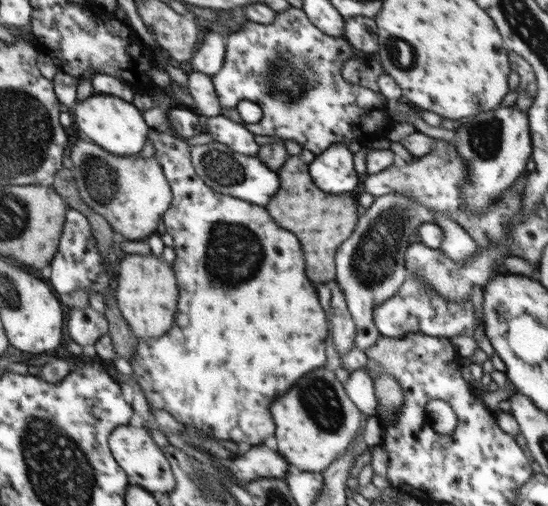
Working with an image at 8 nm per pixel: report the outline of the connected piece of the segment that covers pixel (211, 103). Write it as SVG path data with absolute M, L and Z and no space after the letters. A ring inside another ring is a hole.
M193 71L188 75L187 85L196 103L193 109L196 113L203 119L220 115L222 108L211 75Z

